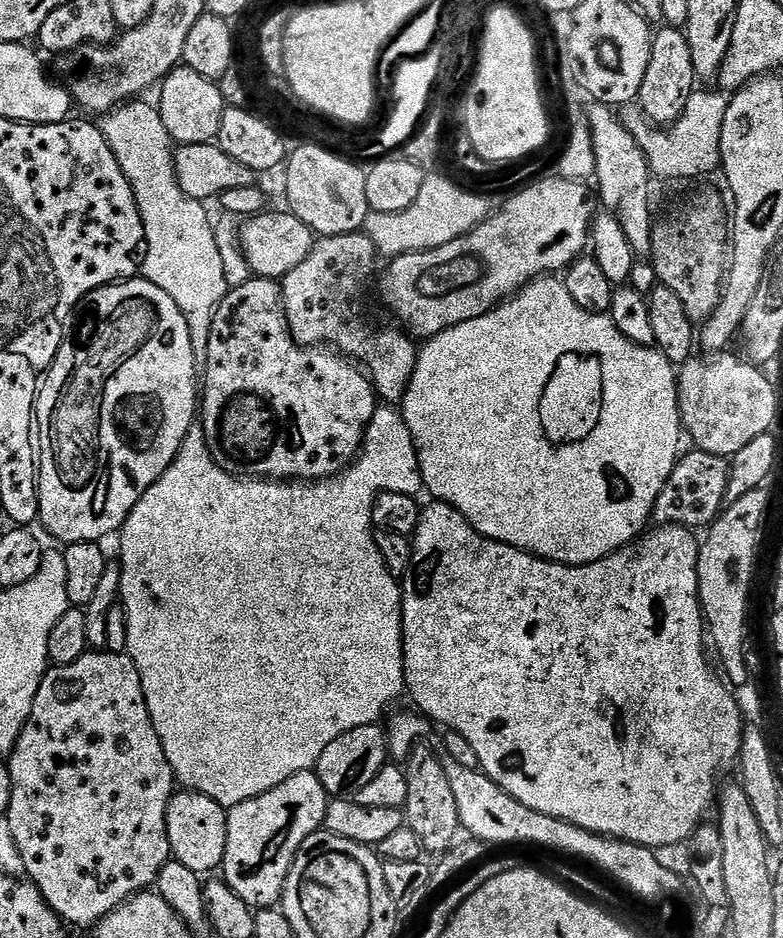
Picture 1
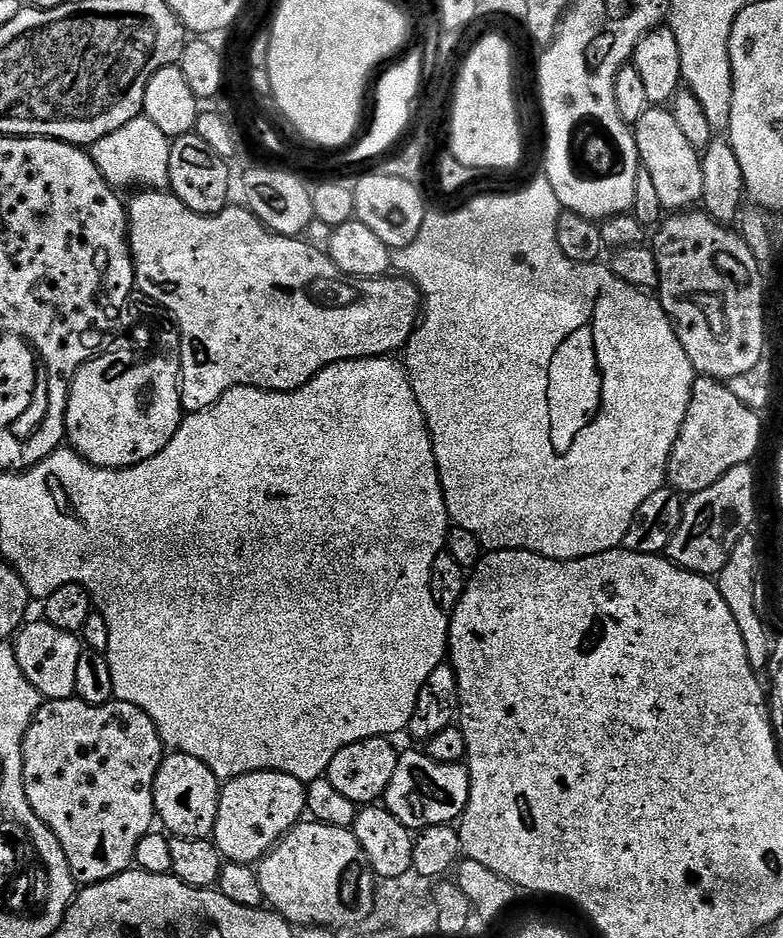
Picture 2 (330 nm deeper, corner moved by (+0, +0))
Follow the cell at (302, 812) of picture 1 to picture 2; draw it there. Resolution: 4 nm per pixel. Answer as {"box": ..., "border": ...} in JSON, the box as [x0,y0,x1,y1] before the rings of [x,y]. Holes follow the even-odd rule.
{"box":[211,772,308,864],"border":[[[251,772],[223,781],[218,818],[211,839],[225,861],[251,864],[264,859],[280,839],[305,819],[308,790],[305,781],[281,772]]]}

